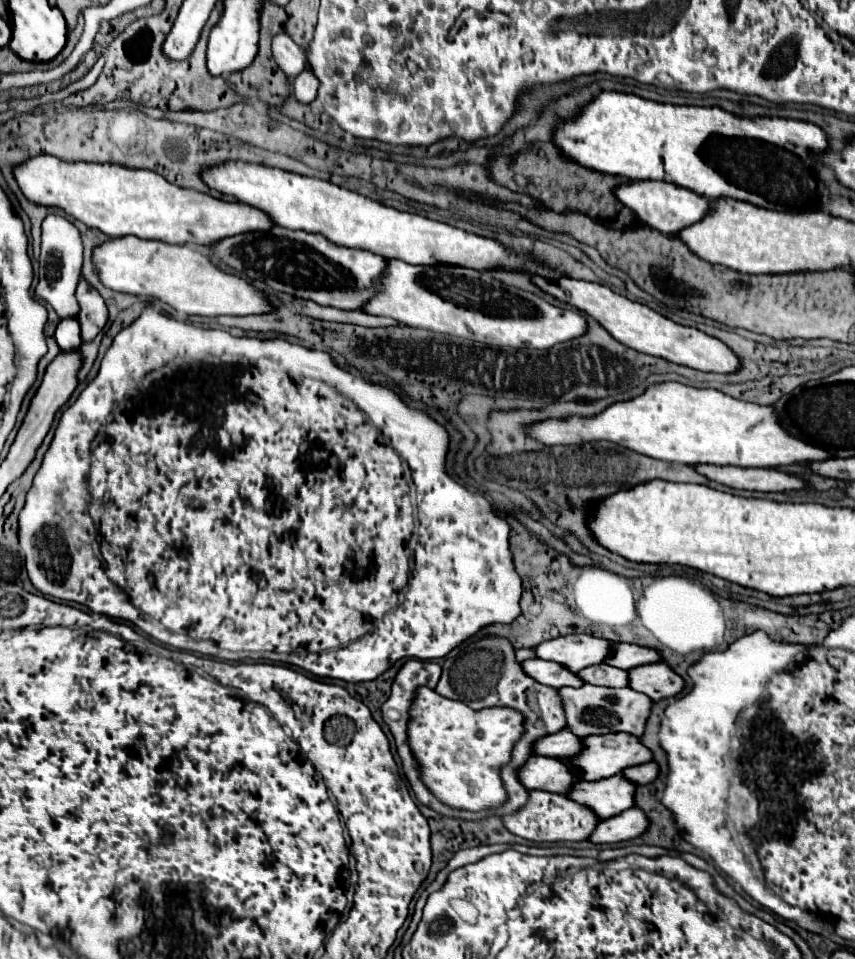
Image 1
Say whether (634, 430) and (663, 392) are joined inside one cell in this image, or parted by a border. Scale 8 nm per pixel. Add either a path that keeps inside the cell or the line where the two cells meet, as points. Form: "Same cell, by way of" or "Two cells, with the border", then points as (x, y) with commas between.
Same cell, by way of (645, 426), (663, 416)

